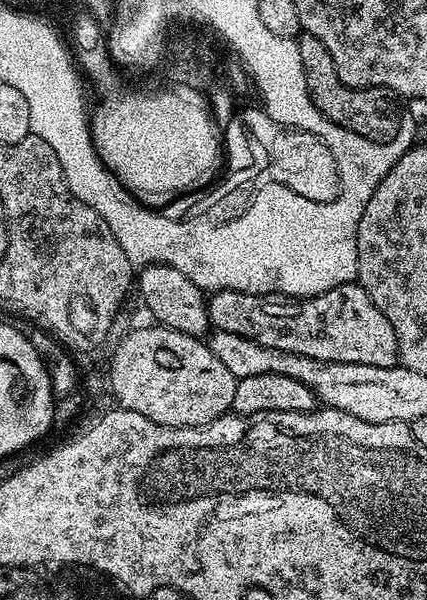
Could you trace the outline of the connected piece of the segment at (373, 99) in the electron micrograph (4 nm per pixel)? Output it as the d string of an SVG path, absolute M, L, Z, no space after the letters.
M302 33L296 39L299 48L299 60L303 60L303 76L307 80L307 92L329 122L334 122L339 128L347 132L355 132L355 136L363 136L372 142L387 142L397 136L397 129L403 125L403 118L397 115L398 99L382 86L368 86L359 88L343 84L333 70L333 61L315 36Z

